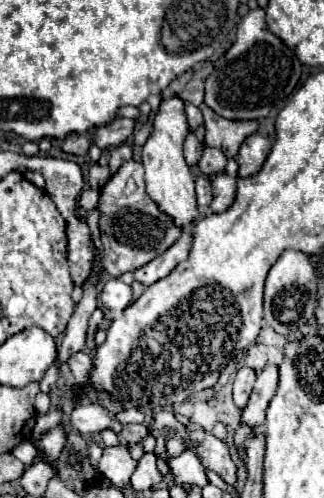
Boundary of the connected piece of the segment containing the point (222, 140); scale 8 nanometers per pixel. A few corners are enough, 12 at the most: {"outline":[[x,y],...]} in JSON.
{"outline":[[207,105],[205,147],[235,157],[259,129],[257,121],[229,121]]}

